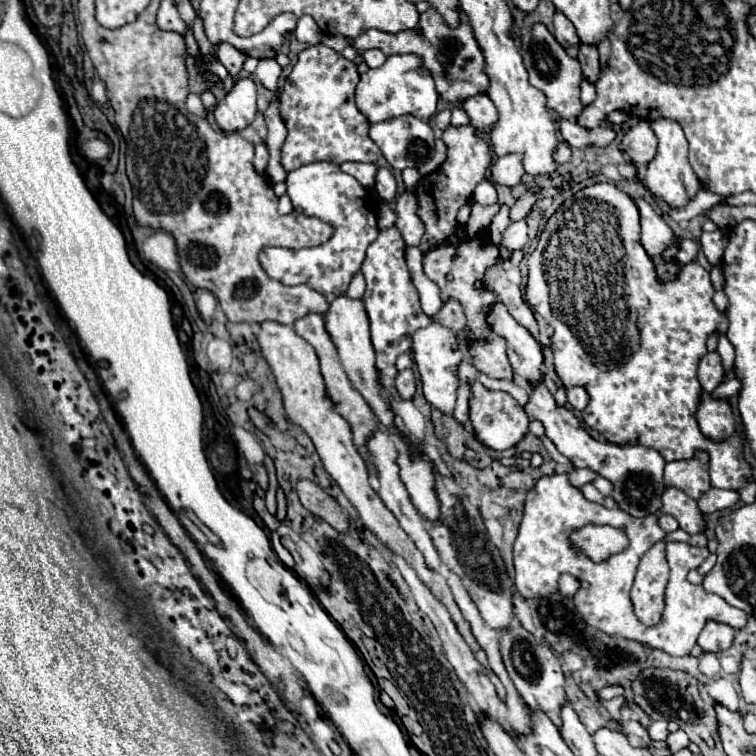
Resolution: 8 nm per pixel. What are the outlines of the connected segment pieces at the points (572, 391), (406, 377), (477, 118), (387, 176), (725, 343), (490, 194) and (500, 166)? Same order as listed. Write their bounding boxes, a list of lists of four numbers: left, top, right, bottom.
[[566,387,590,411],[396,369,416,399],[462,95,498,133],[376,169,396,203],[716,335,734,373],[472,181,496,205],[492,155,524,187]]

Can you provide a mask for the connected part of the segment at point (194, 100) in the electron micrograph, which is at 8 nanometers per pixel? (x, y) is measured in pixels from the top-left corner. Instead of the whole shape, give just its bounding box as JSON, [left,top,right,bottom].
[186,93,206,117]

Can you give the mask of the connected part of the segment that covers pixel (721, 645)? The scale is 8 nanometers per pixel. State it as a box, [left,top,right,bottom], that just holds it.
[698,621,736,653]

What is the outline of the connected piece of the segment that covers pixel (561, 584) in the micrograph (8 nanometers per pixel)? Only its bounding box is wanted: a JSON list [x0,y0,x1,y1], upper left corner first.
[558,575,580,597]

